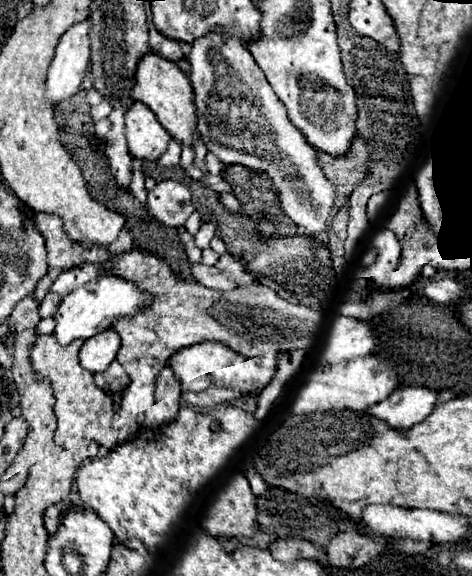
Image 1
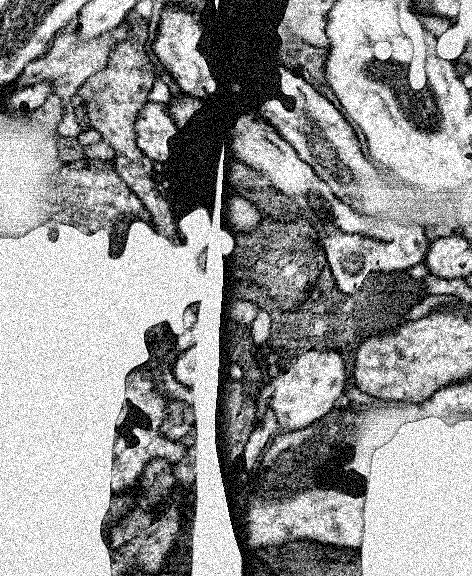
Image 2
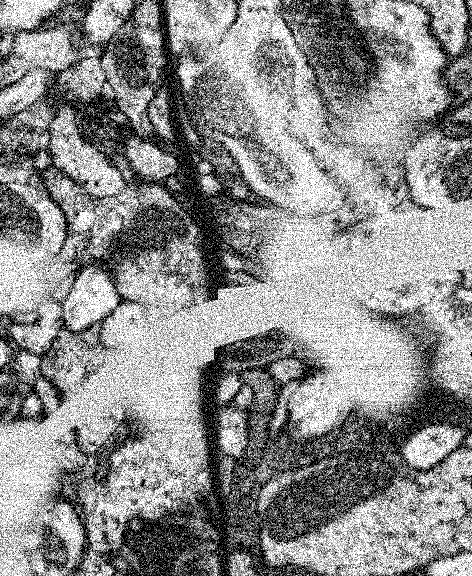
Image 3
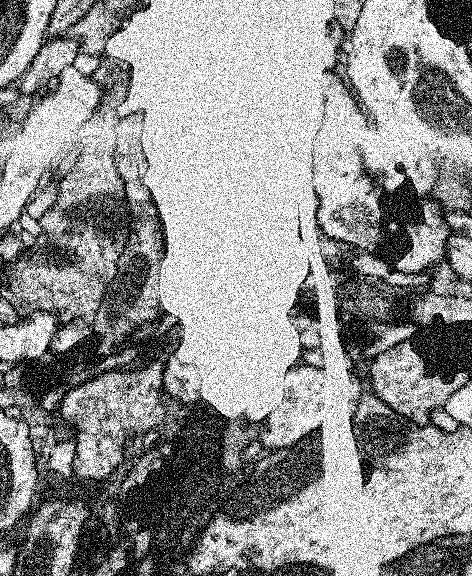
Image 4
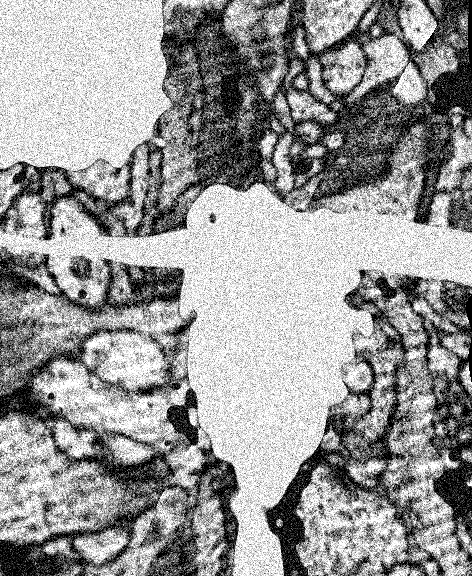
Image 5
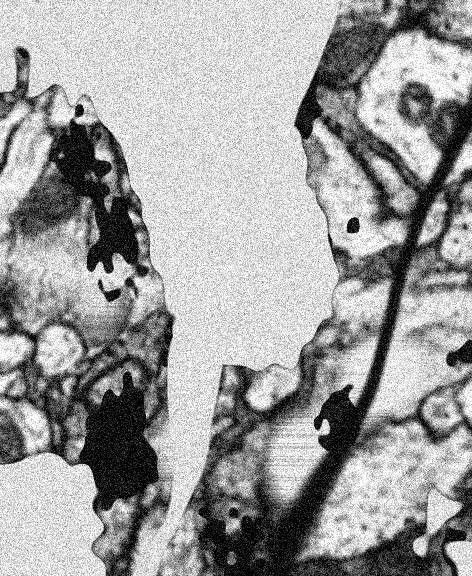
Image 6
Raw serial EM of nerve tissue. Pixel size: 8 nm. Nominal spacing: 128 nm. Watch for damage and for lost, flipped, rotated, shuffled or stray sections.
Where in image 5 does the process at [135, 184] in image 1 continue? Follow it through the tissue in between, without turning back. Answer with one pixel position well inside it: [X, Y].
[385, 57]

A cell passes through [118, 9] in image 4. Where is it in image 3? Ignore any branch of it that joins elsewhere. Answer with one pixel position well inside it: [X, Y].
[52, 49]

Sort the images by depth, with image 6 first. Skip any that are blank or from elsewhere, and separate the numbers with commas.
6, 4, 2, 3, 1, 5

